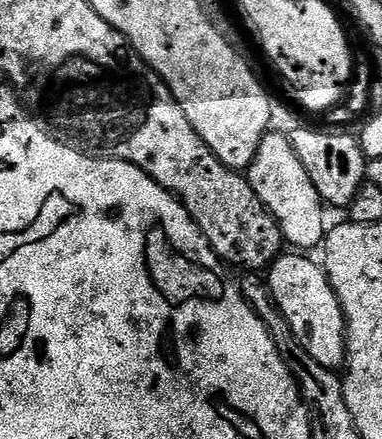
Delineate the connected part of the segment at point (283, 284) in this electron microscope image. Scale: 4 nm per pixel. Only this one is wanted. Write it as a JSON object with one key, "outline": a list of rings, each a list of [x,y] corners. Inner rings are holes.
{"outline":[[[286,252],[279,256],[268,267],[270,296],[308,356],[312,356],[316,364],[337,371],[346,361],[346,317],[325,269],[310,258],[313,257],[302,252]]]}

